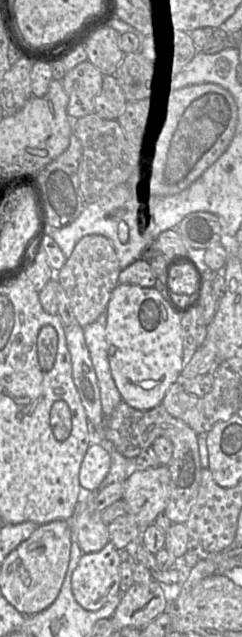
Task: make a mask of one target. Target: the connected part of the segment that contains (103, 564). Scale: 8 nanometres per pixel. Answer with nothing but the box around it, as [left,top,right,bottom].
[71,542,120,611]

